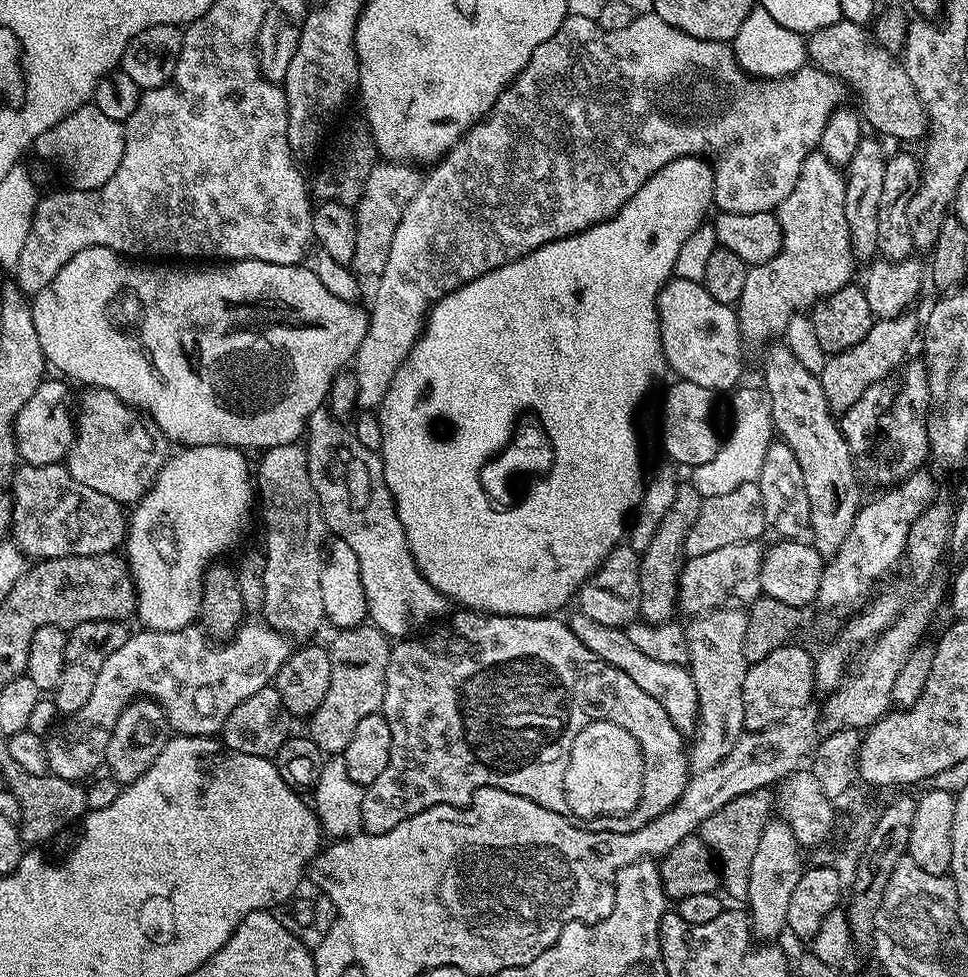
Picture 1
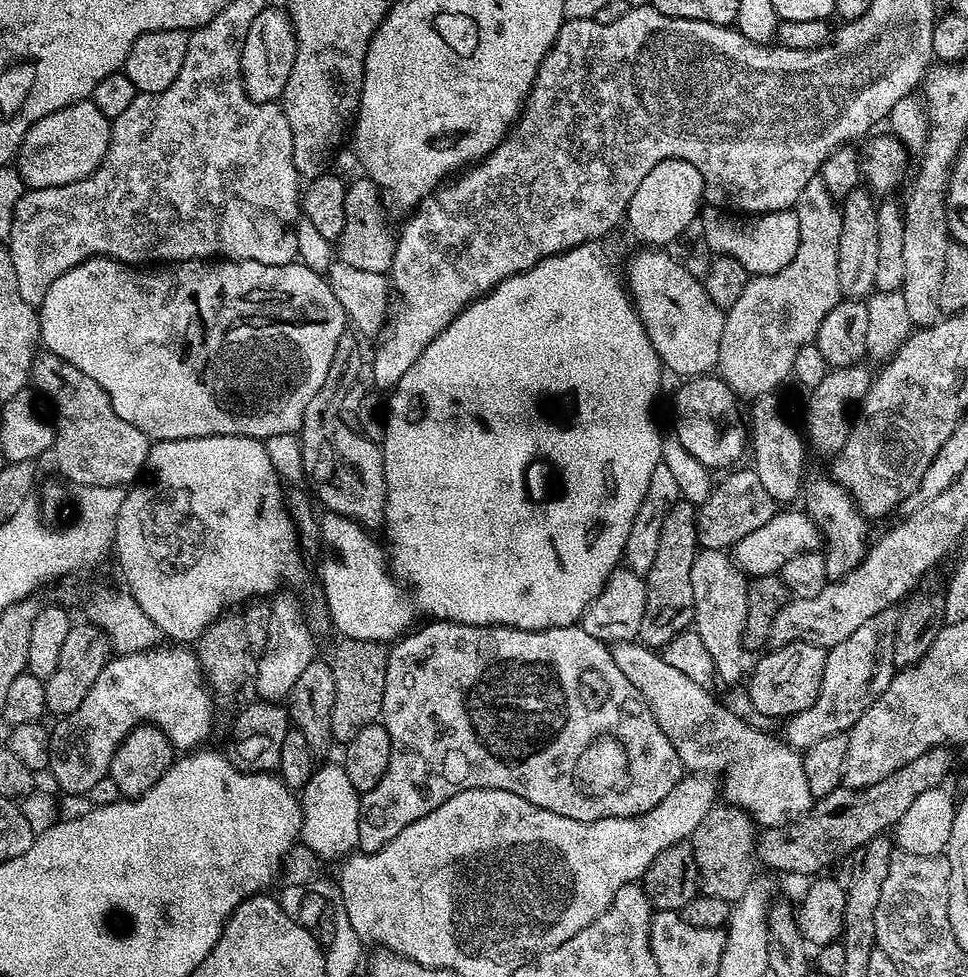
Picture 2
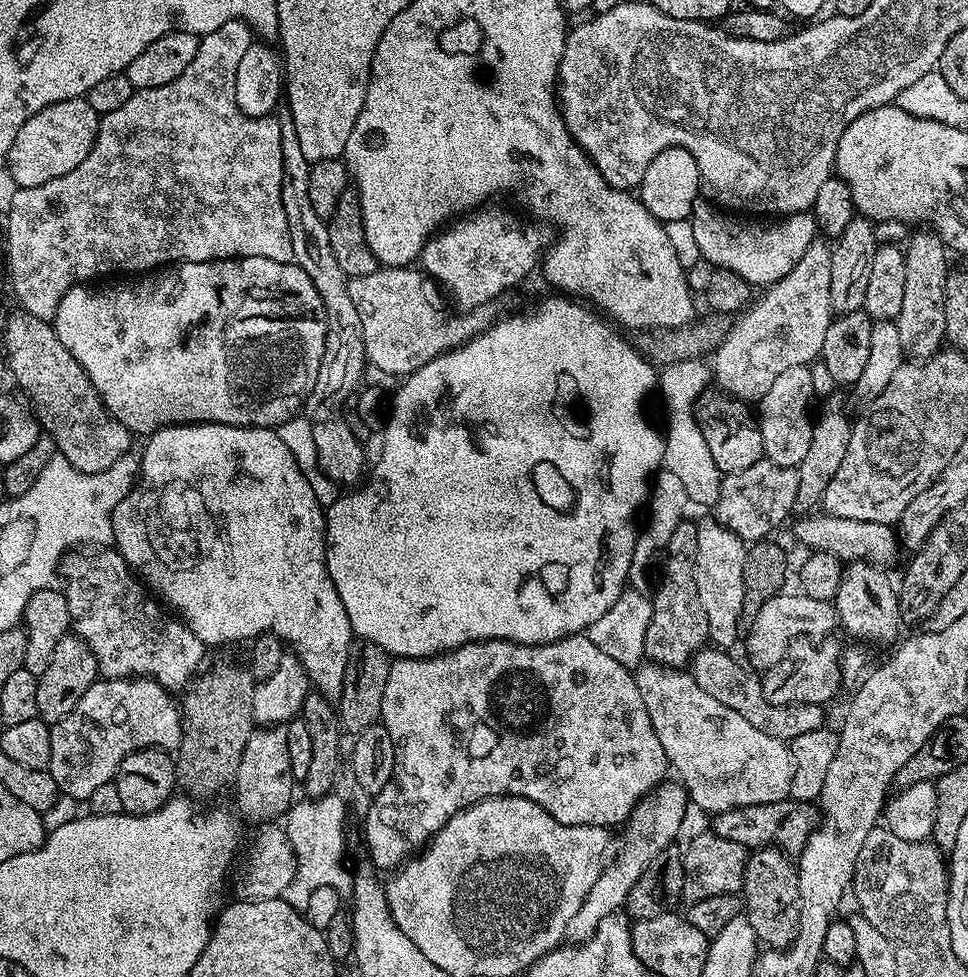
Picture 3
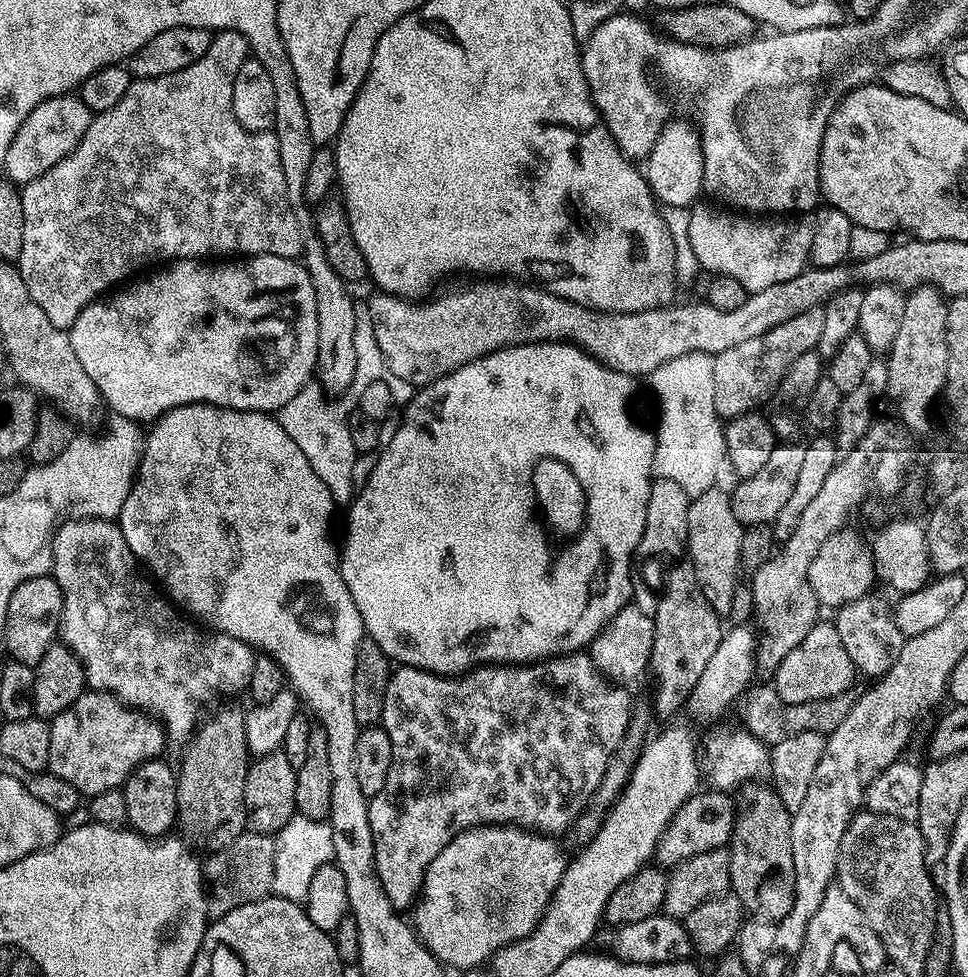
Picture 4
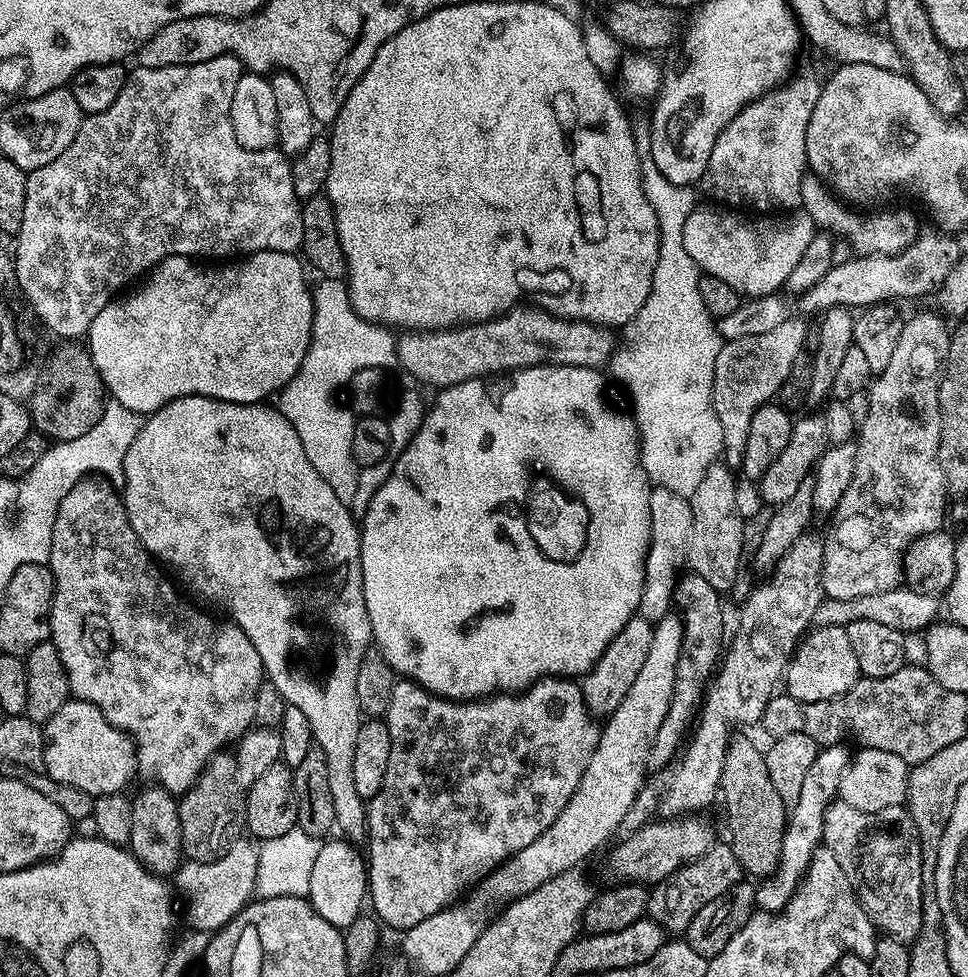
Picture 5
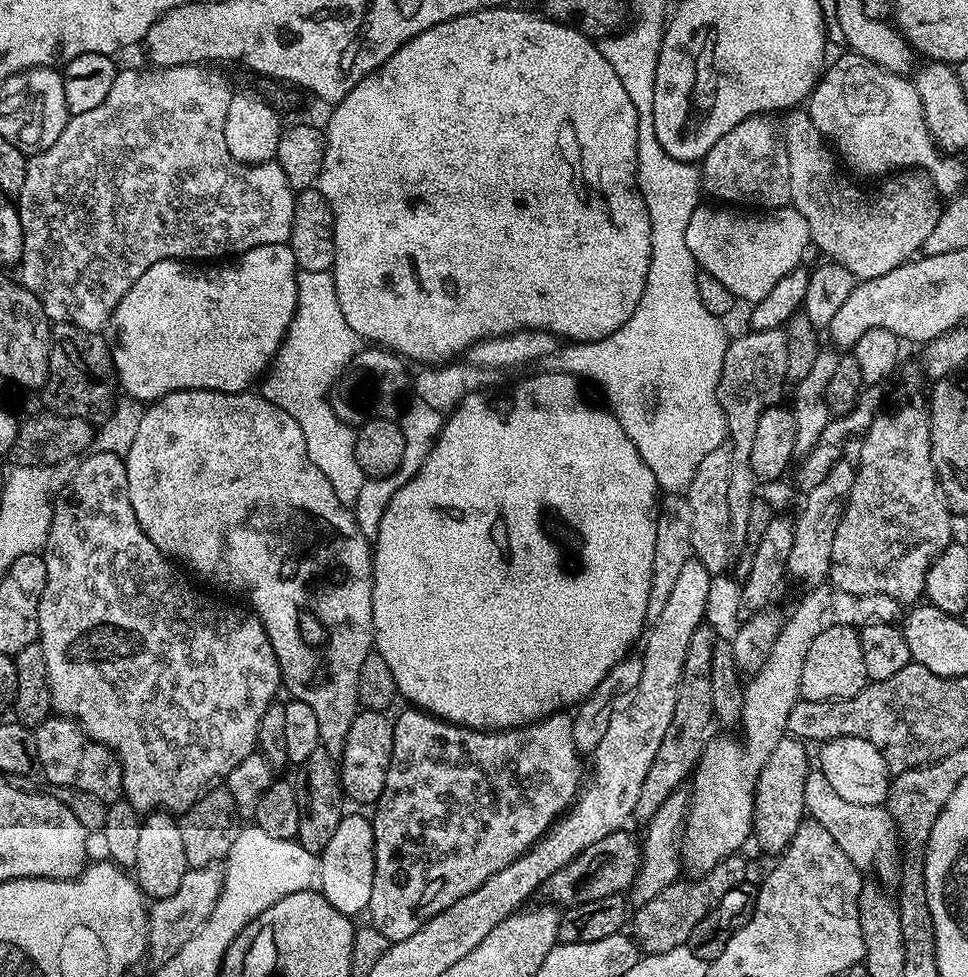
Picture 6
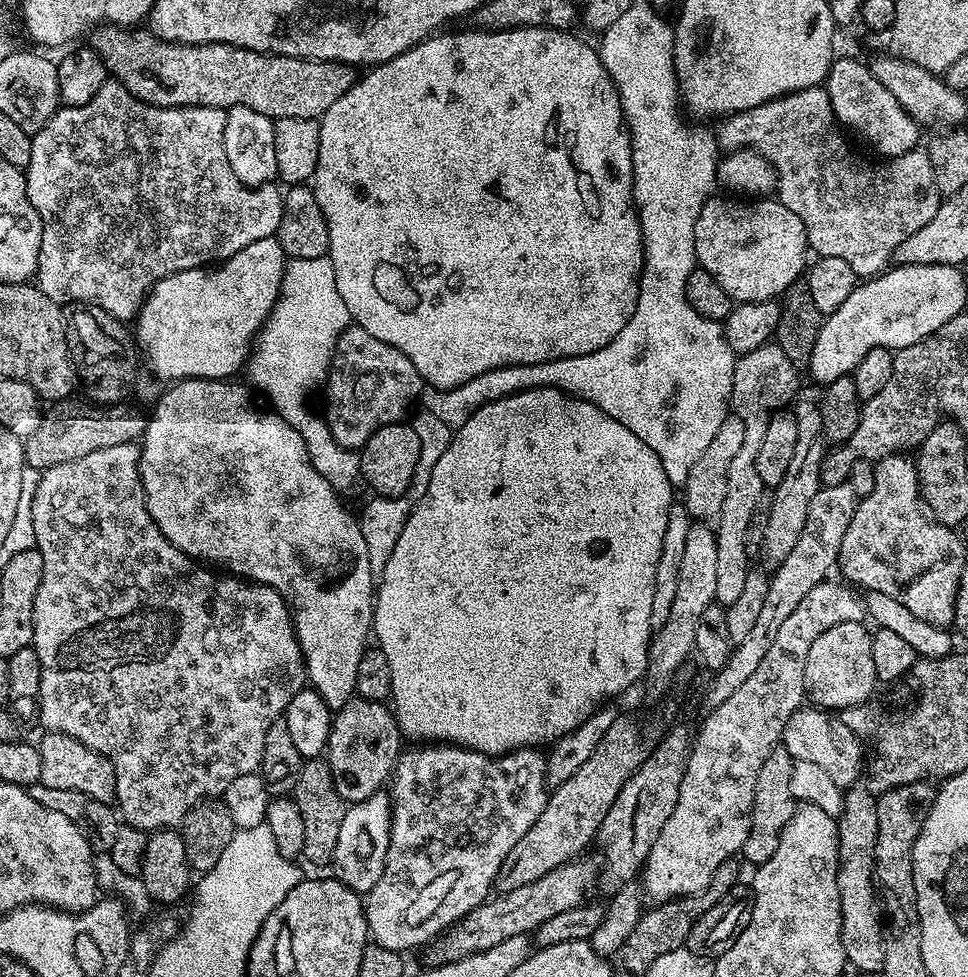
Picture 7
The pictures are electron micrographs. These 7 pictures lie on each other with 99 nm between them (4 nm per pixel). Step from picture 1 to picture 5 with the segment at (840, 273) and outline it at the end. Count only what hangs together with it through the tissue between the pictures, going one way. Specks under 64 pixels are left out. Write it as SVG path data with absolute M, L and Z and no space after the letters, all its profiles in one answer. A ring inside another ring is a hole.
M790 318L766 334L738 338L721 343L718 362L714 366L712 405L722 425L723 463L733 470L743 469L746 438L750 436L750 422L763 404L769 403L786 382L794 362L801 359L804 343L809 343L808 324L804 318Z

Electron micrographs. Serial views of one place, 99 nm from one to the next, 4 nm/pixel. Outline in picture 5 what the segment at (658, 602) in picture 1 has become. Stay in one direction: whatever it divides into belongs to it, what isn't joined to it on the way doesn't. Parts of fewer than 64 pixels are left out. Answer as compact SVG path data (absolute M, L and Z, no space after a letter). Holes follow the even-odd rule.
M684 574L676 582L674 604L684 627L682 654L678 658L678 670L674 674L674 694L670 698L670 710L666 710L666 719L658 730L658 738L654 738L650 761L653 769L677 759L685 743L686 733L693 727L710 687L710 681L721 663L722 653L726 648L726 632L724 636L724 608L720 605L720 600L721 593L716 592L714 586L706 582L706 578Z

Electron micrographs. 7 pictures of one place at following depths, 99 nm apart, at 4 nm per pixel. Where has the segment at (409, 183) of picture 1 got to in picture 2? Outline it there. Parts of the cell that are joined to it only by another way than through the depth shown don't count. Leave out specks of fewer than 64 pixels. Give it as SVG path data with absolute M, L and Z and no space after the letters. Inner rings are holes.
M357 175L357 180L349 179L346 190L346 222L342 226L340 239L335 241L334 252L338 260L355 269L370 271L375 274L388 274L392 271L396 236L388 229L384 221L385 201L381 189L367 176Z

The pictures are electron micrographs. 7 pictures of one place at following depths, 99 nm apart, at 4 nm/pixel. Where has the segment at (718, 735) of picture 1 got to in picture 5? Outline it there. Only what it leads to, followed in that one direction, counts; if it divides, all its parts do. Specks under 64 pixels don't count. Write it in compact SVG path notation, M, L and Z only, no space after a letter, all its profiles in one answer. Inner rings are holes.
M717 462L706 470L706 478L698 482L698 490L690 497L694 514L694 530L688 551L688 564L695 575L706 578L710 586L721 594L727 594L741 575L742 530L746 519L740 513L740 500L736 497L736 480L733 469L723 462Z

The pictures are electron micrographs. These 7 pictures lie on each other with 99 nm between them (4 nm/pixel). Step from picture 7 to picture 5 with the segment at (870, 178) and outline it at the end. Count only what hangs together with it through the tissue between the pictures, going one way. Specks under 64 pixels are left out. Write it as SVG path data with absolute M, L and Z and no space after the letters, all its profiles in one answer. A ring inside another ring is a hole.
M805 175L802 182L803 211L810 214L817 229L823 230L841 241L848 240L853 253L862 256L892 256L896 252L906 250L918 235L916 216L912 212L880 212L877 216L859 216L859 211L845 206L833 196L817 176Z

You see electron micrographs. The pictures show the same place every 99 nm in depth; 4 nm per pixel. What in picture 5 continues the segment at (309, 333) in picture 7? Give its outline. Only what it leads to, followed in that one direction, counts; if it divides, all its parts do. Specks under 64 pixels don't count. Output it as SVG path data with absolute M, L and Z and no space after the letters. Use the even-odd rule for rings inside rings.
M344 280L319 281L320 285L312 288L312 337L310 346L306 350L306 358L302 358L302 366L294 378L286 387L281 388L278 393L278 407L280 413L287 418L290 426L298 430L298 438L302 438L302 446L306 450L306 458L314 465L314 470L326 478L330 490L338 494L343 504L349 505L351 498L357 490L358 476L361 470L354 458L354 412L351 407L340 405L336 395L340 387L351 385L354 374L358 374L364 368L379 368L381 370L396 368L397 361L397 337L393 331L383 324L374 324L371 320L363 320L354 310L350 302L348 286Z

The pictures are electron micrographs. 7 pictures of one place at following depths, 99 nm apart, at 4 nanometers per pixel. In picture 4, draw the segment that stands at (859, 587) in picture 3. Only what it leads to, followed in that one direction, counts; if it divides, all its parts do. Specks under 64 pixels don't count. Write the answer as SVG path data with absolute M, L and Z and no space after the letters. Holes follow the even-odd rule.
M869 594L858 598L854 602L835 609L834 612L838 638L842 638L842 646L846 646L846 654L850 654L850 662L861 677L879 678L886 675L890 666L898 662L898 654L902 654L902 646L906 639L902 630L898 630L890 604L876 595Z

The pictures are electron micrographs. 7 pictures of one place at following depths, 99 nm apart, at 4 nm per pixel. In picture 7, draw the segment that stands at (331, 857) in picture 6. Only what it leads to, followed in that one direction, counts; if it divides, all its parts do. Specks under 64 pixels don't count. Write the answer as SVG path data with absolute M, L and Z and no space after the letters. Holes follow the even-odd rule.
M378 791L370 798L345 807L342 827L338 833L338 846L334 846L331 863L331 867L336 868L335 879L354 892L367 894L378 882L378 878L382 878L391 829L392 801L387 791Z

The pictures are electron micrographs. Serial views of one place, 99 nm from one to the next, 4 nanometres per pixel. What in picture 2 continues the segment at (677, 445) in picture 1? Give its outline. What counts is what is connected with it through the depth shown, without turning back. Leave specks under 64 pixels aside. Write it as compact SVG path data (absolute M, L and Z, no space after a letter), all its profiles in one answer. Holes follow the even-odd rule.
M716 374L689 376L681 384L684 385L677 390L676 401L672 404L672 416L676 419L674 439L698 458L704 468L731 469L737 463L735 460L750 448L750 432L745 417L744 420L740 417L736 393Z

